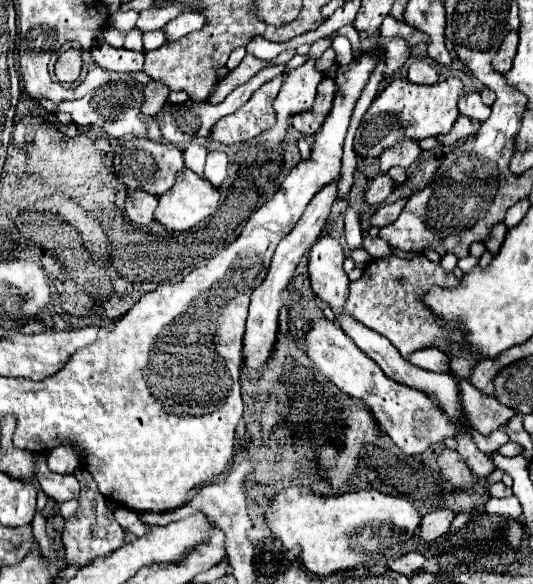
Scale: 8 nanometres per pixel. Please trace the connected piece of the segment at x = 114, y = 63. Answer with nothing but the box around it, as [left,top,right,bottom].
[89,42,143,72]

